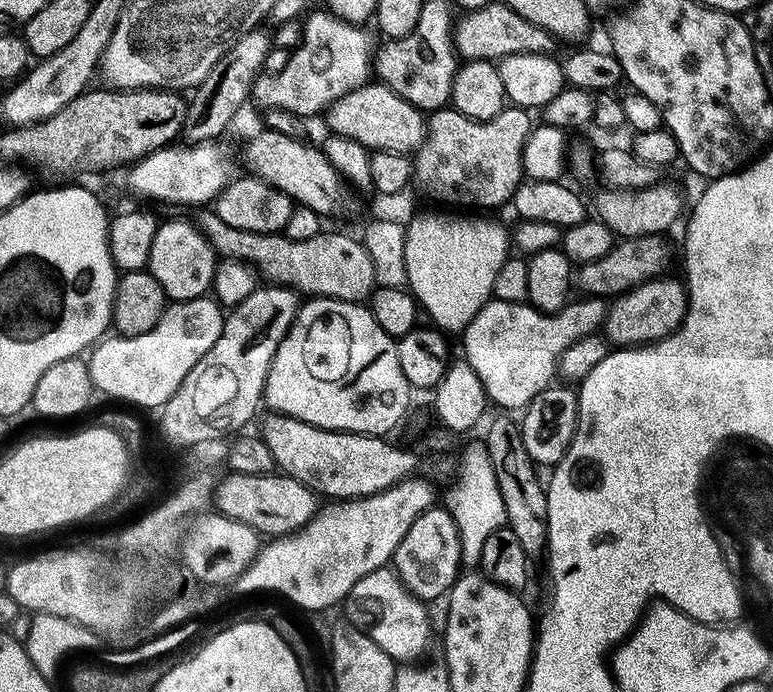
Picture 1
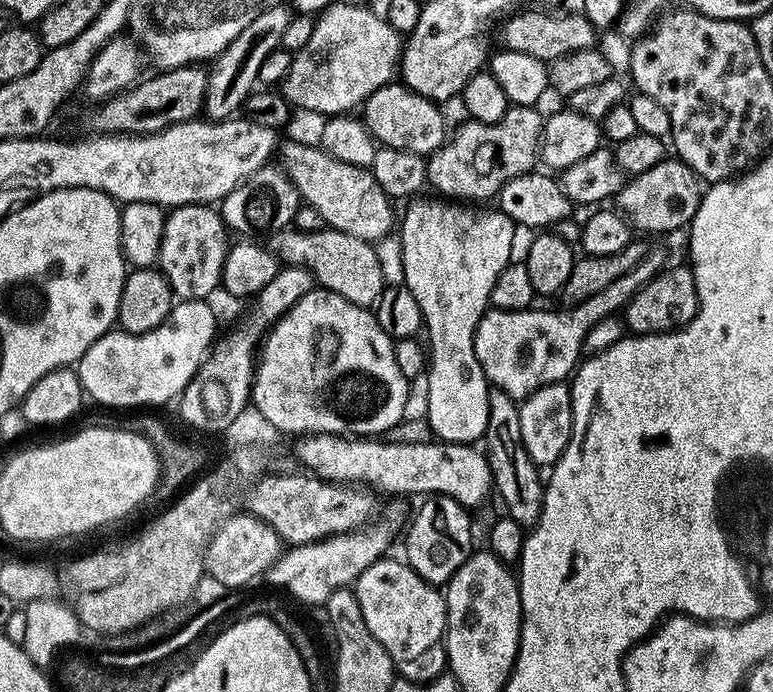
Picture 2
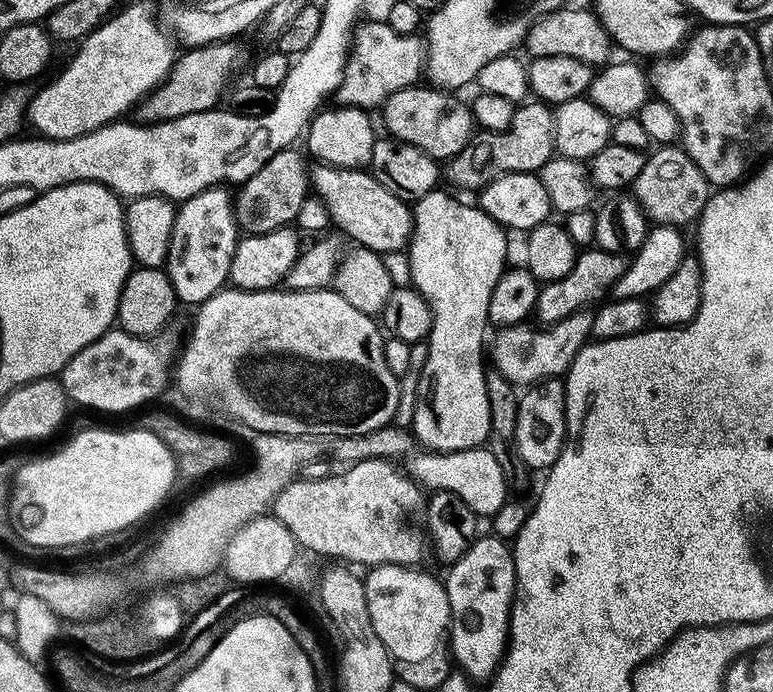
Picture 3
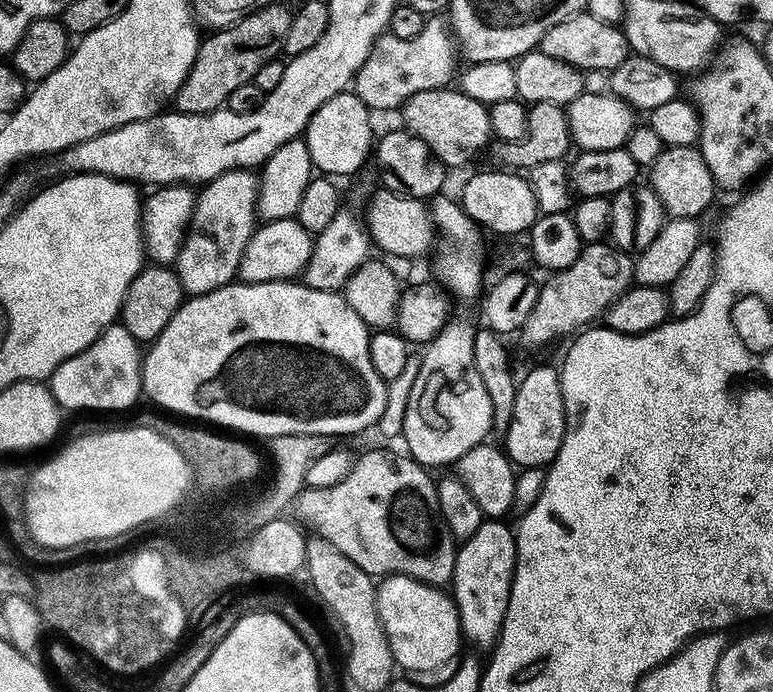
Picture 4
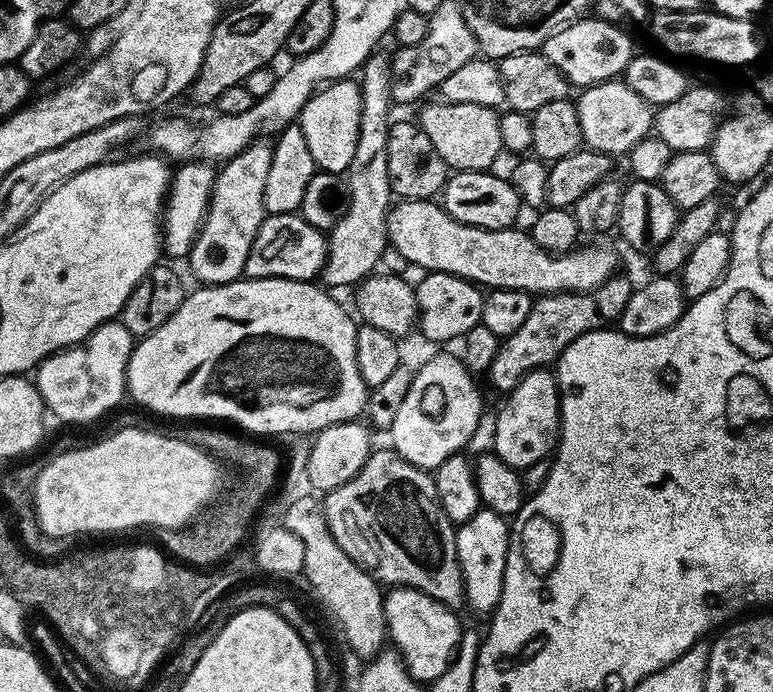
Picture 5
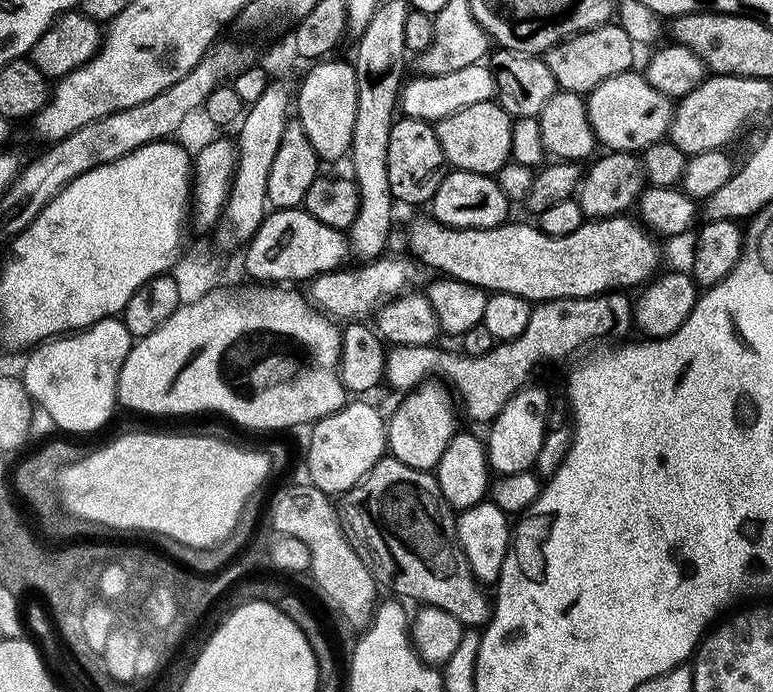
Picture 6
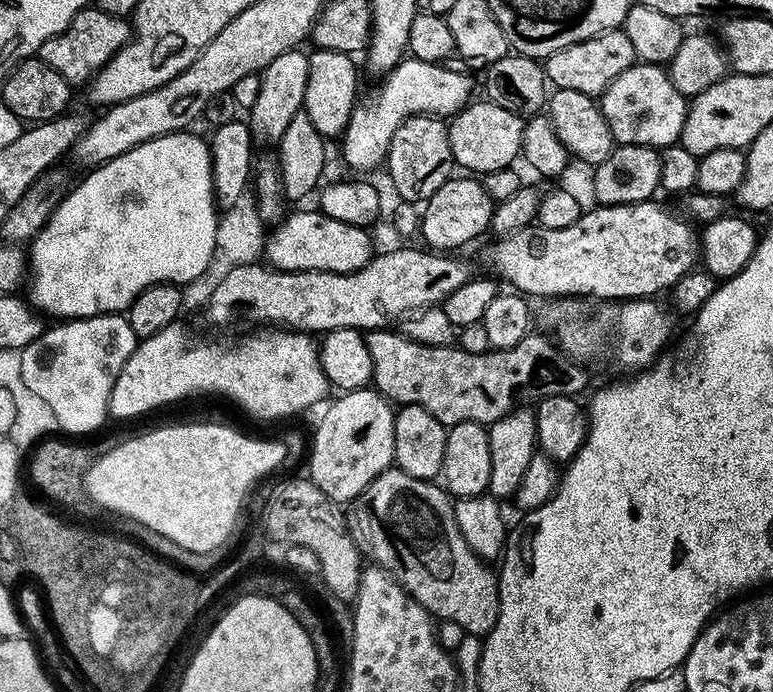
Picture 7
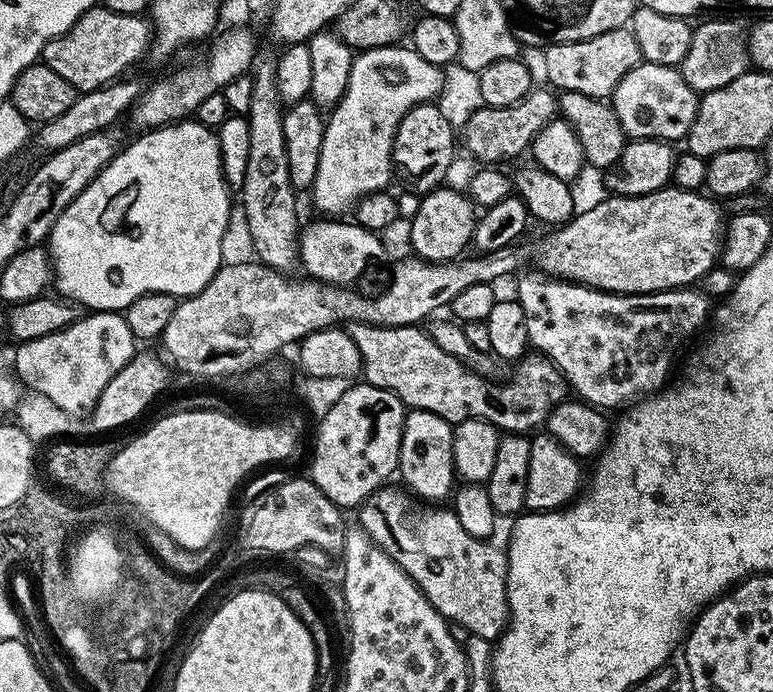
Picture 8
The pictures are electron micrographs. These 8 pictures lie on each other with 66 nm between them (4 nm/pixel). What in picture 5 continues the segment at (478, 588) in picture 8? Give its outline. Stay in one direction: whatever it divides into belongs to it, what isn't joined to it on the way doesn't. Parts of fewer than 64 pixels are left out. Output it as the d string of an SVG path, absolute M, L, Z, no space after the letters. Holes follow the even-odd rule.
M373 451L350 482L342 482L342 486L323 493L322 511L326 526L334 536L334 542L338 542L354 563L381 585L413 588L442 604L463 605L464 583L460 563L456 561L456 528L446 510L442 510L436 481L425 469L406 462L396 451L387 451Z

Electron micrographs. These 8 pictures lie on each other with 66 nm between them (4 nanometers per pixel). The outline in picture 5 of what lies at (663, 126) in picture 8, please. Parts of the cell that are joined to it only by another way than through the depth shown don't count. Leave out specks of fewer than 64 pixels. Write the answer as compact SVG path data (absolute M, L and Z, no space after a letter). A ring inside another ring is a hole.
M619 79L607 80L604 84L585 87L580 97L575 97L580 139L596 152L606 152L616 158L627 154L642 138L650 135L654 128L654 108L630 90L630 86Z

